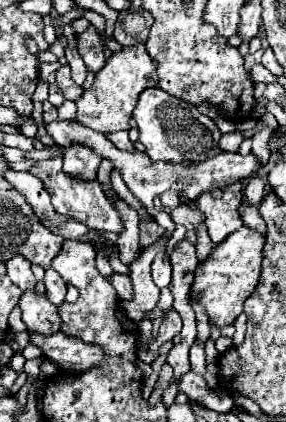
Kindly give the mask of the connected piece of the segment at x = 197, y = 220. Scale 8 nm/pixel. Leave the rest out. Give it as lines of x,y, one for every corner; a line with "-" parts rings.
186,204
178,206
178,210
172,212
172,220
178,224
184,224
188,228
186,240
190,244
196,244
198,240
198,224
204,224
204,214
198,208
190,208

